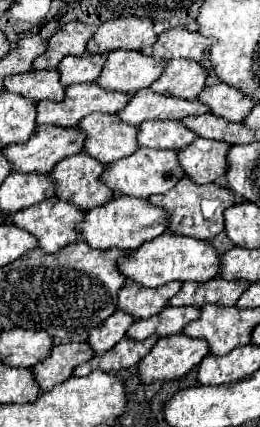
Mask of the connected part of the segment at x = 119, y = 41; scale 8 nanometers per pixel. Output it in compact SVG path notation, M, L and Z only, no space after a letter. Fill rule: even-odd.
M114 19L106 21L98 27L98 31L88 41L86 49L92 55L106 55L116 49L142 49L146 45L154 45L158 35L152 31L152 21L146 19Z

